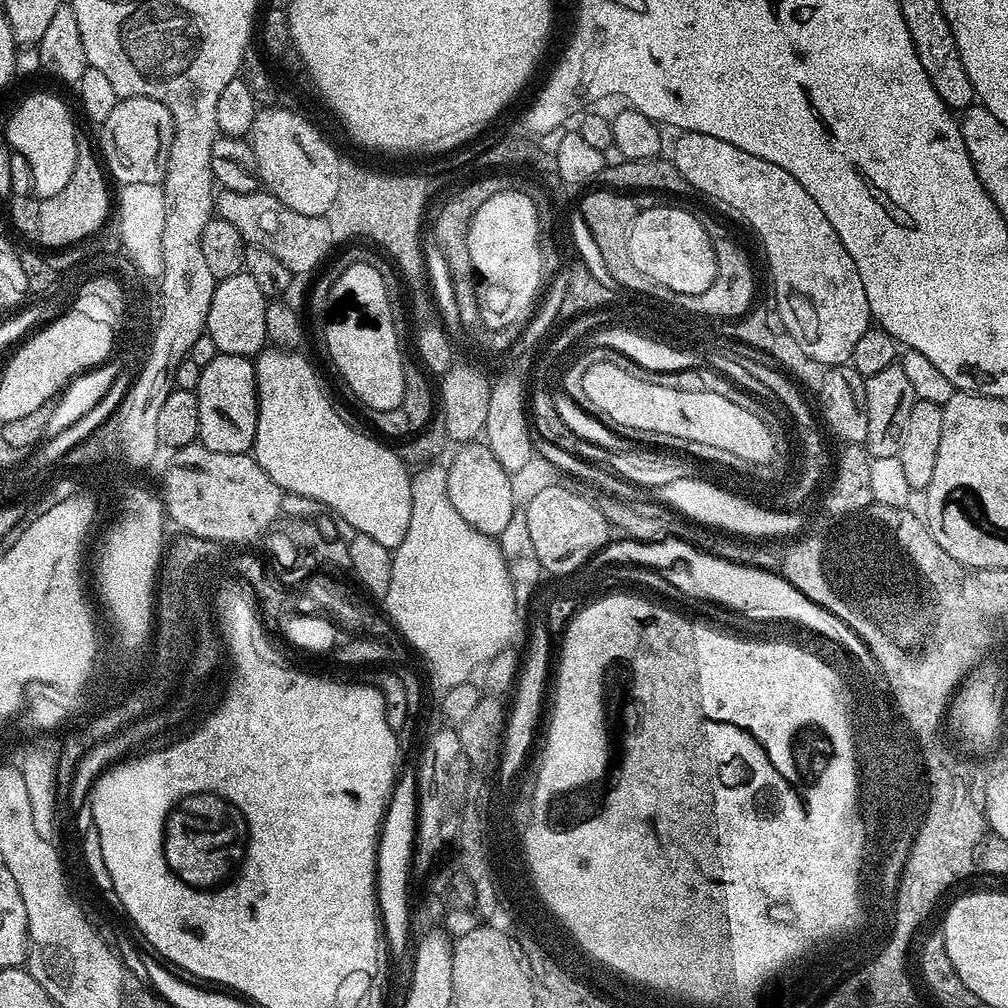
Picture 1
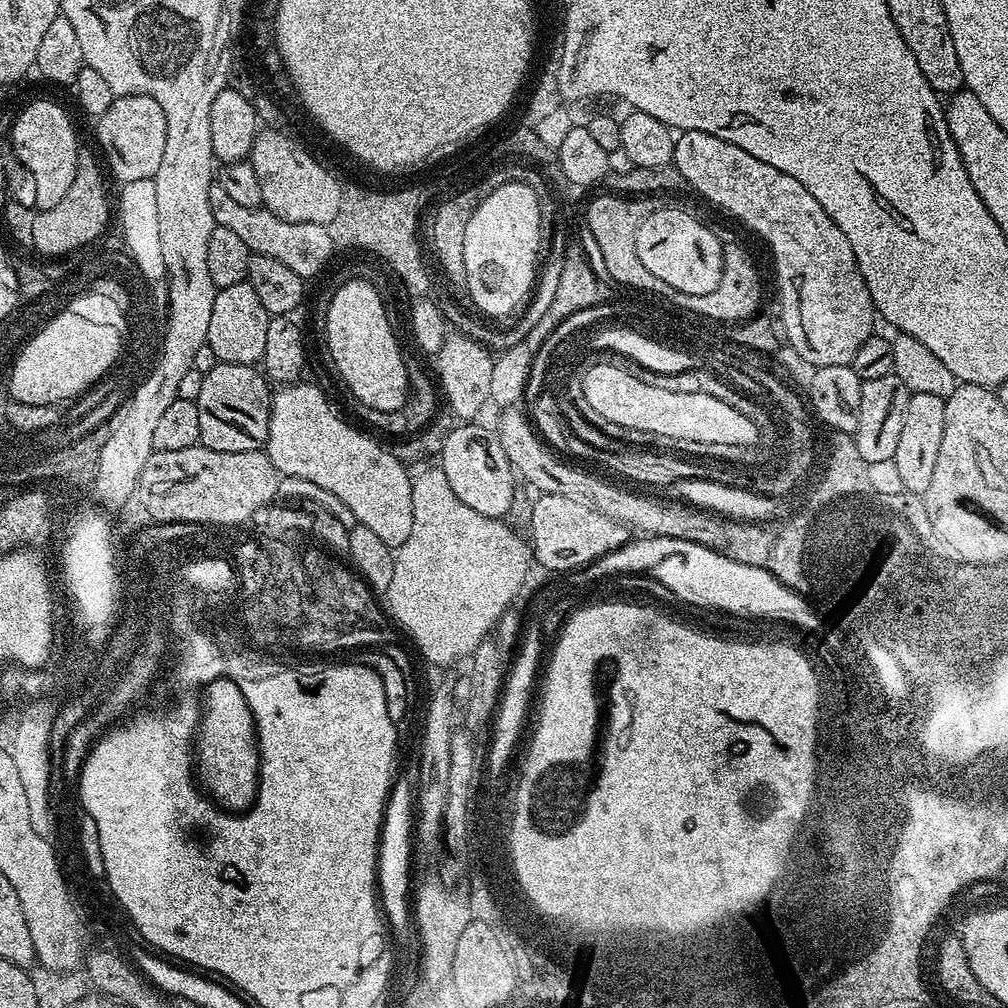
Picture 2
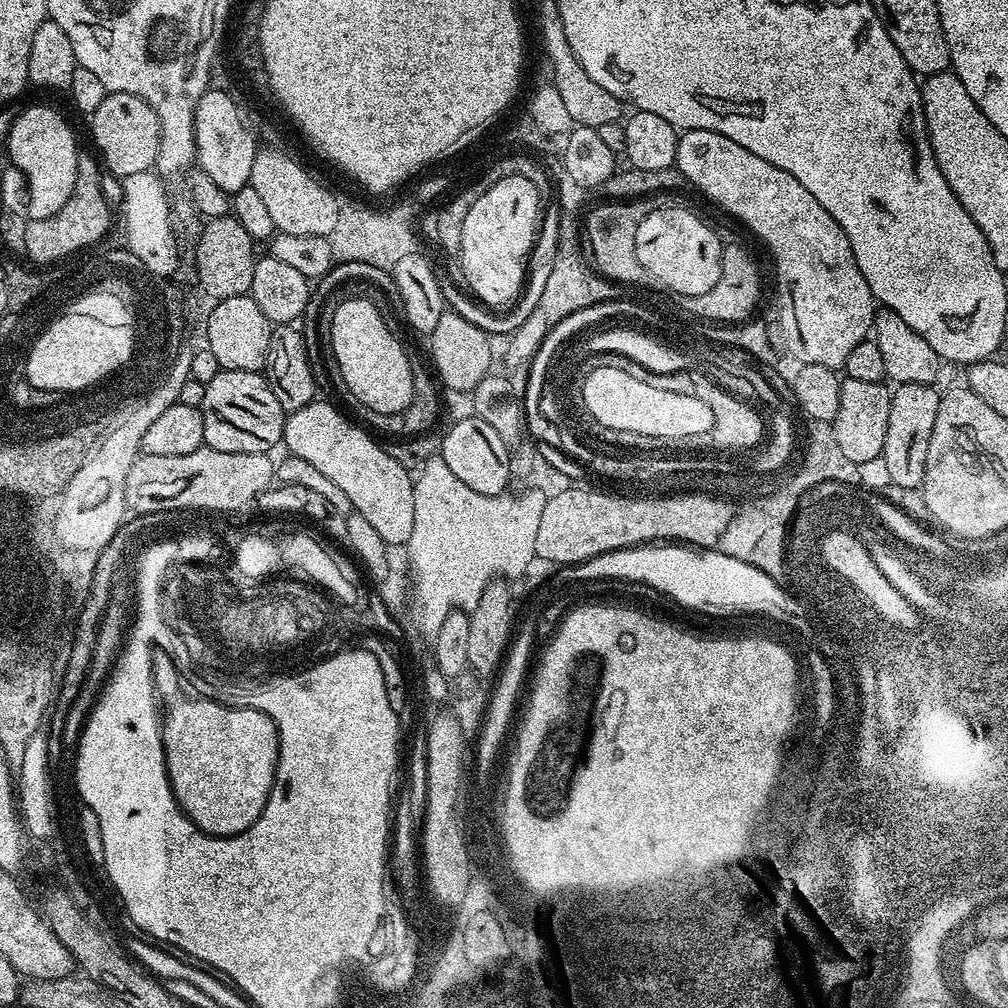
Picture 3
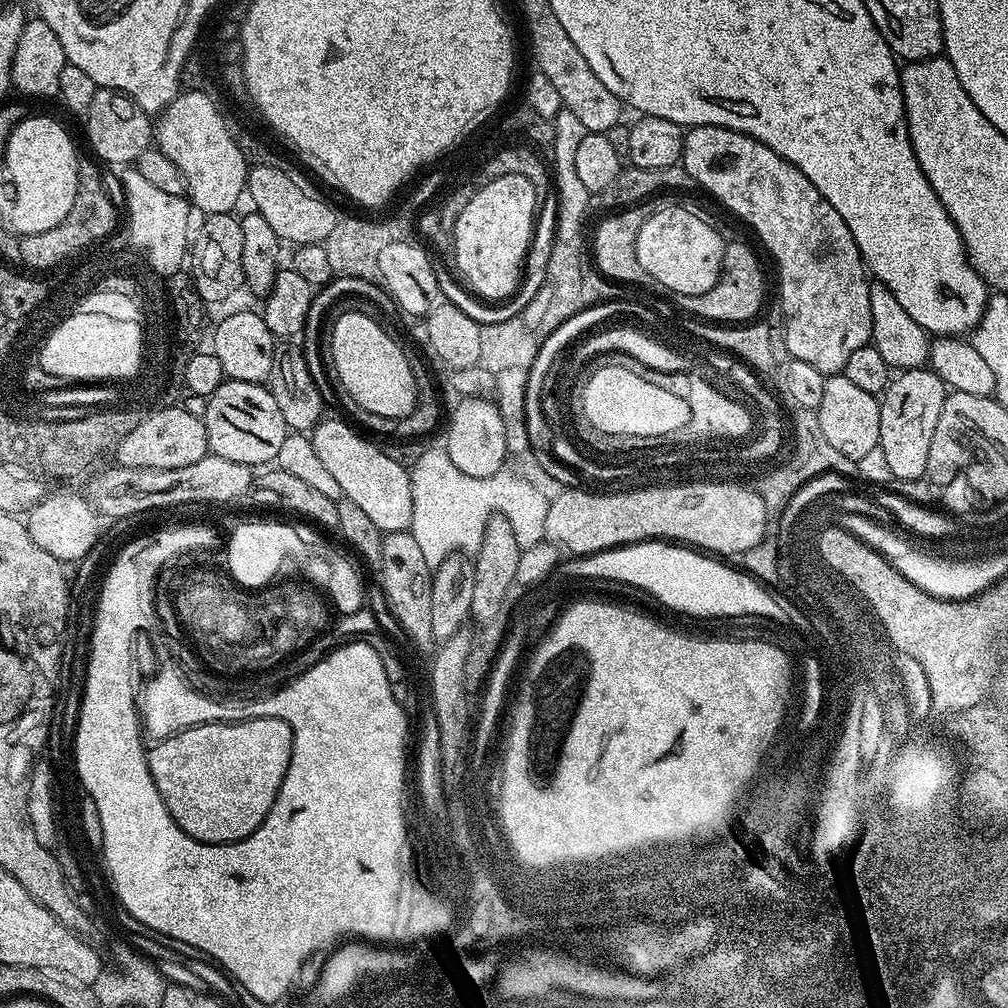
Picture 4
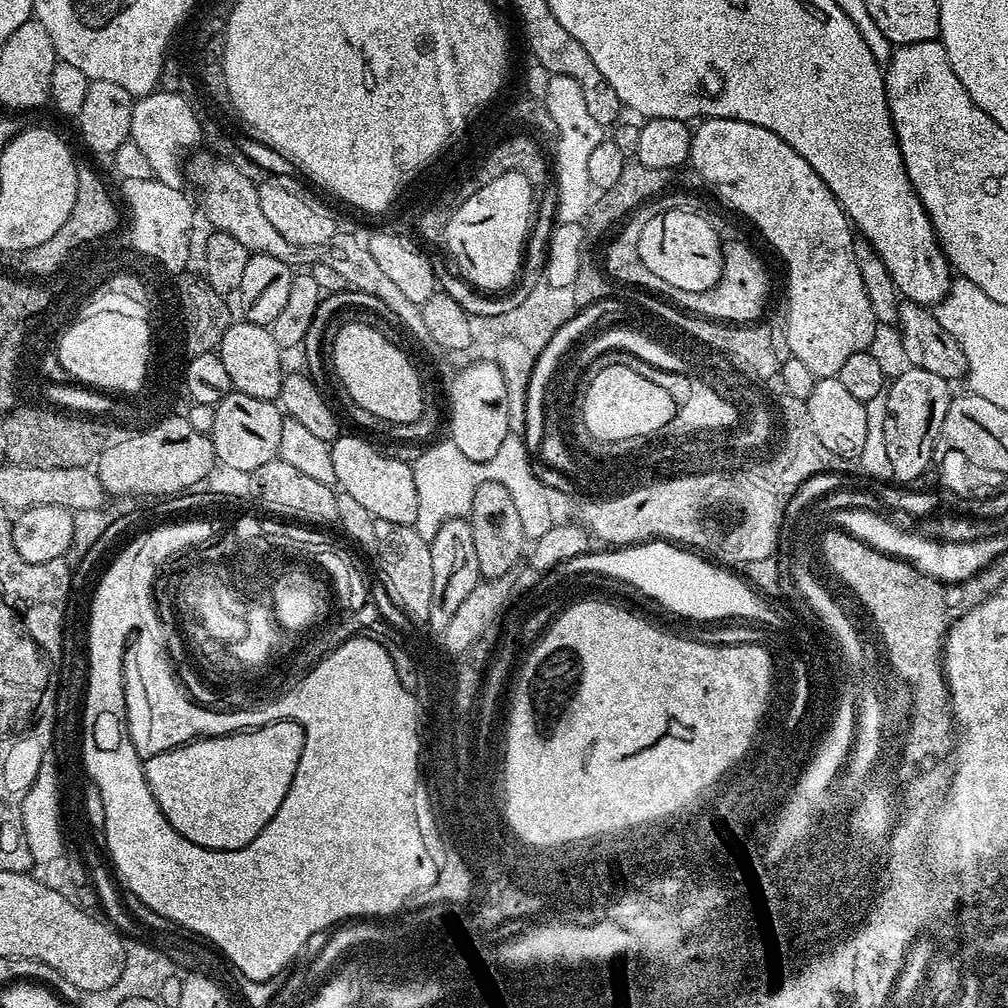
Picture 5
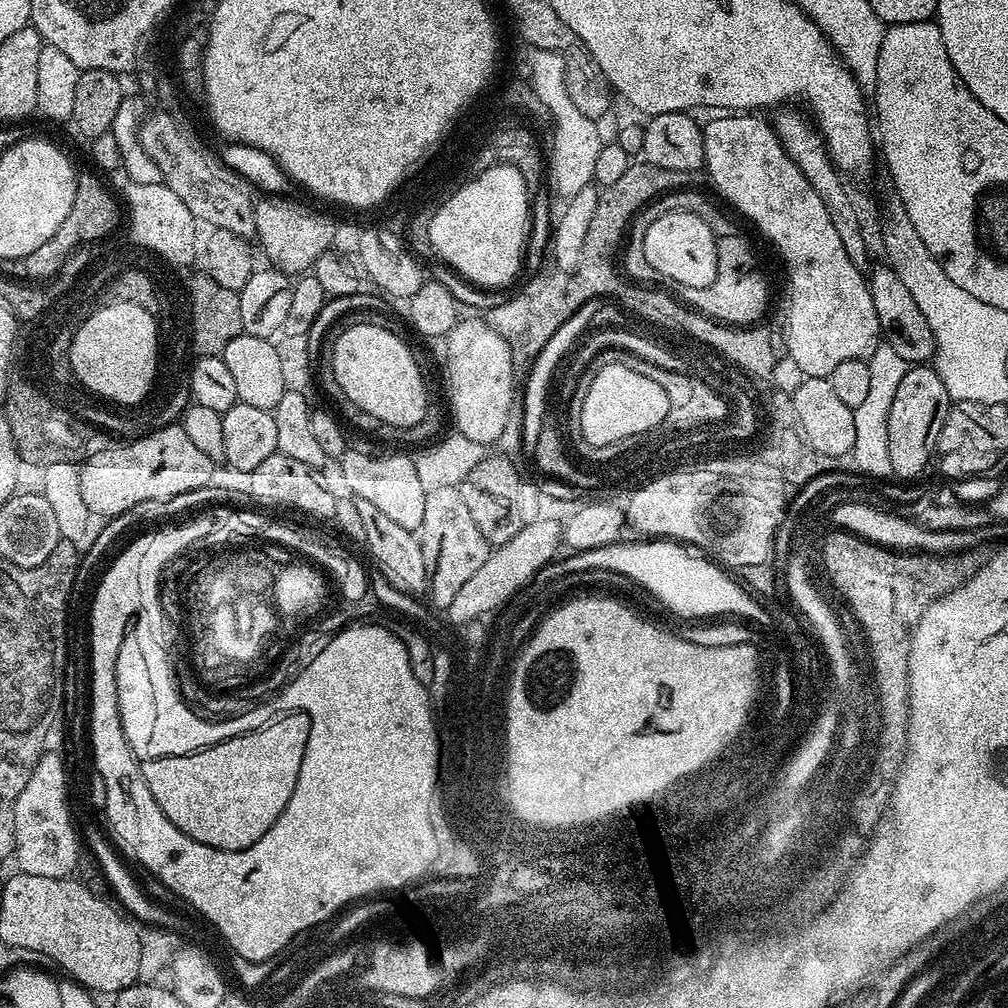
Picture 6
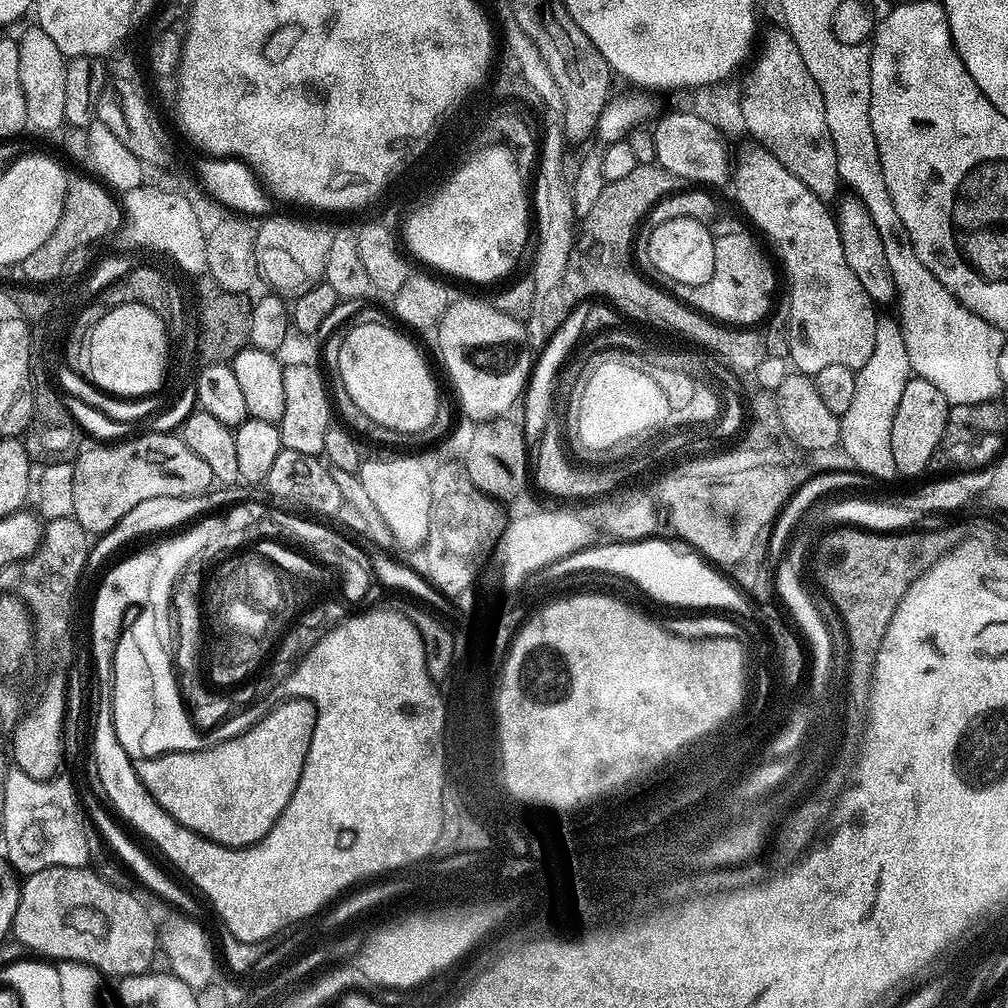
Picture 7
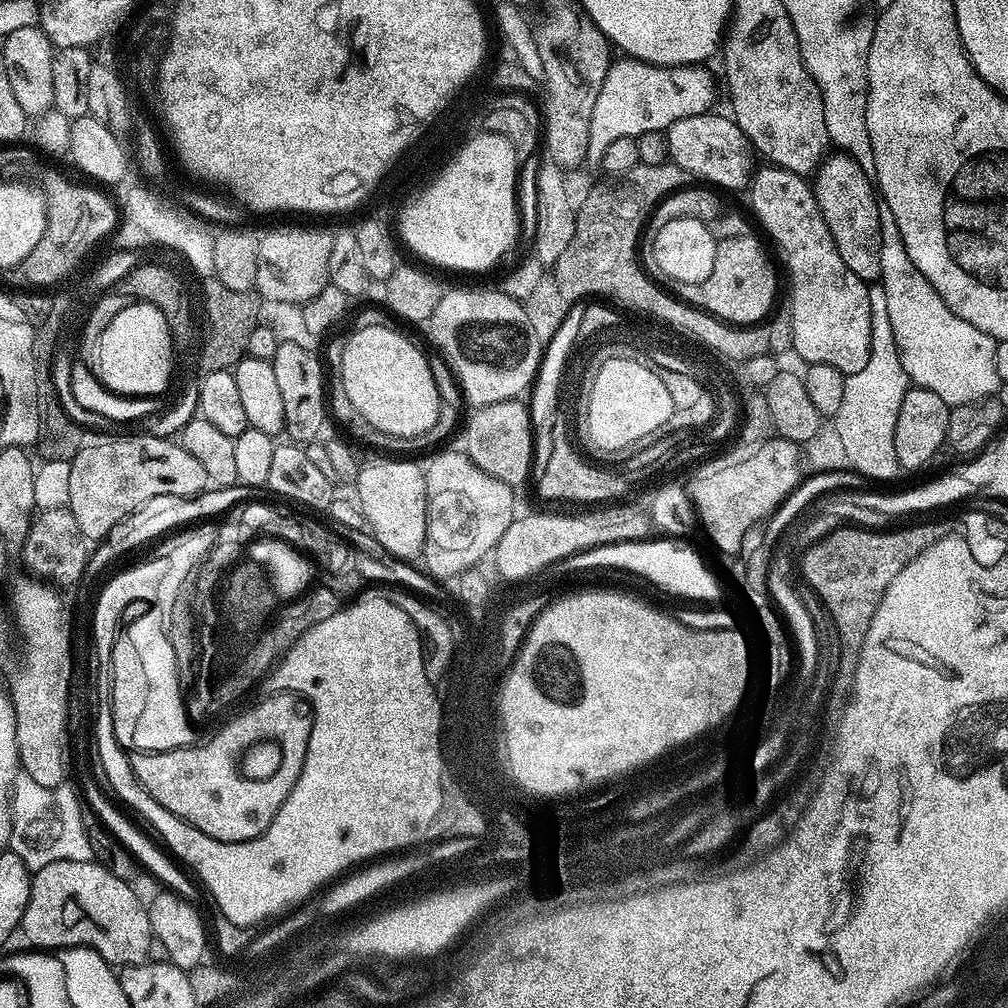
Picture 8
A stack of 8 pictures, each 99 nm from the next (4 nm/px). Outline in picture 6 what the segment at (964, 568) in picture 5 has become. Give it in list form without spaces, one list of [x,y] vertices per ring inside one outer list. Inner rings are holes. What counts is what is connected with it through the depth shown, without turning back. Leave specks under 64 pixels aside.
[[[837,503],[831,509],[830,515],[837,529],[853,532],[856,536],[863,536],[873,544],[882,544],[893,550],[915,550],[929,554],[959,554],[967,548],[977,548],[982,544],[986,535],[985,529],[950,529],[930,530],[915,524],[914,521],[897,514],[895,511],[883,512],[880,508],[871,508],[868,504]]]

